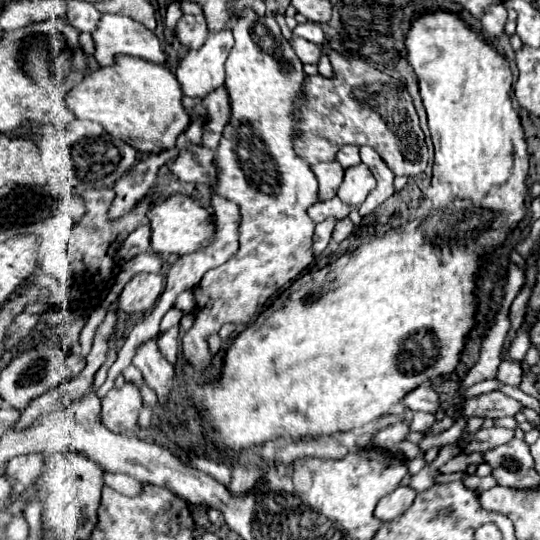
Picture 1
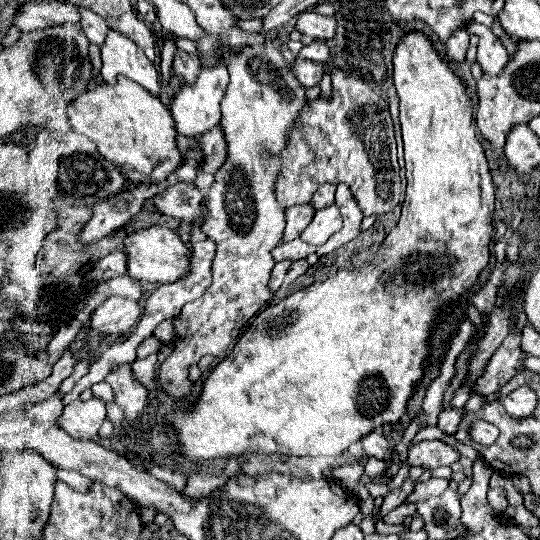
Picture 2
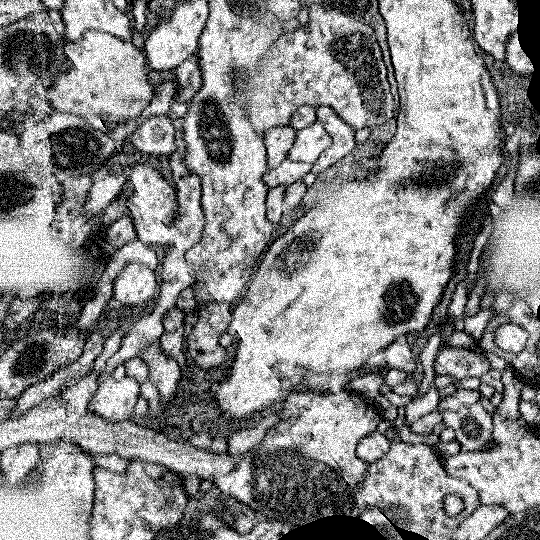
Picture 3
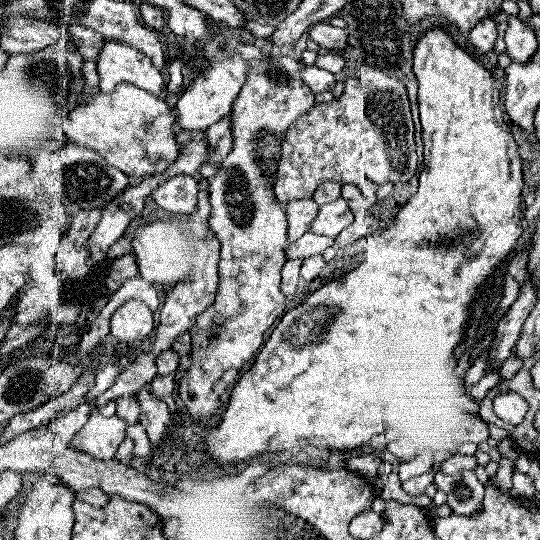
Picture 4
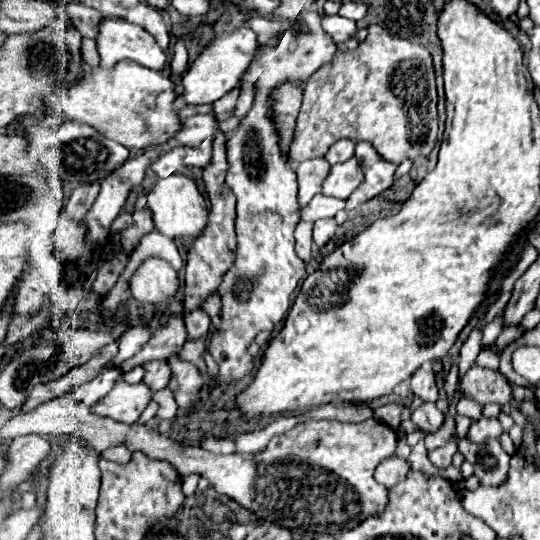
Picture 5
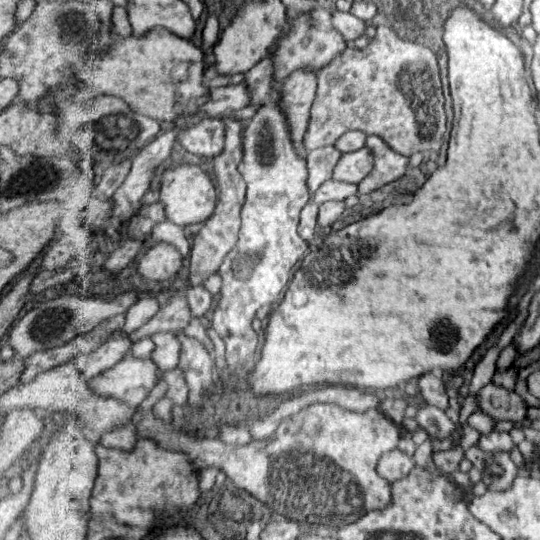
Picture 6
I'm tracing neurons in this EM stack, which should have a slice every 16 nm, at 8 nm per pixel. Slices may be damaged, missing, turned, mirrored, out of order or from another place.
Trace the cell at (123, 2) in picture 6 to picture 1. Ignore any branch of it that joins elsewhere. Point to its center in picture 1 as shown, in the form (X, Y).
(85, 17)

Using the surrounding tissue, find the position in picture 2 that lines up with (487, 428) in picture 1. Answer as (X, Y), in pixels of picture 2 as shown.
(425, 479)

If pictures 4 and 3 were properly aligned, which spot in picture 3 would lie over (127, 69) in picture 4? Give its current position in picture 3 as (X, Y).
(90, 15)

